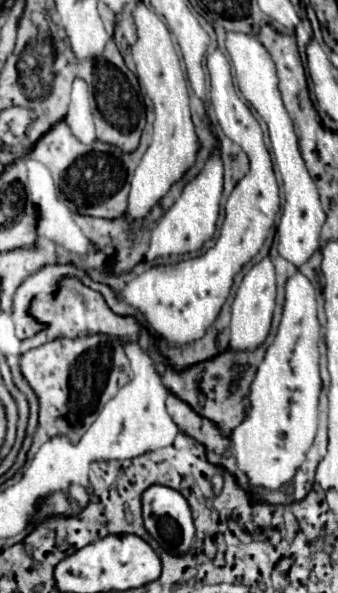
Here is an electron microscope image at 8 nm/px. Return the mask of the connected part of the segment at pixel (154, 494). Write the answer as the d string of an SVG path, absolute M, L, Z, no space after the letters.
M150 486L142 496L142 514L144 514L144 528L148 530L148 534L172 556L182 556L192 548L194 542L192 512L180 492L166 486Z

